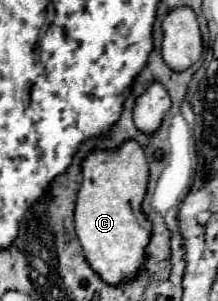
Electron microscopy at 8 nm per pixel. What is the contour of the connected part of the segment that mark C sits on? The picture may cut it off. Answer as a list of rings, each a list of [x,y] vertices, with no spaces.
[[[125,140],[113,152],[93,150],[81,162],[83,182],[75,202],[75,232],[91,268],[109,284],[133,278],[145,262],[145,246],[151,236],[151,224],[141,212],[145,198],[149,166],[145,152],[135,140]]]

